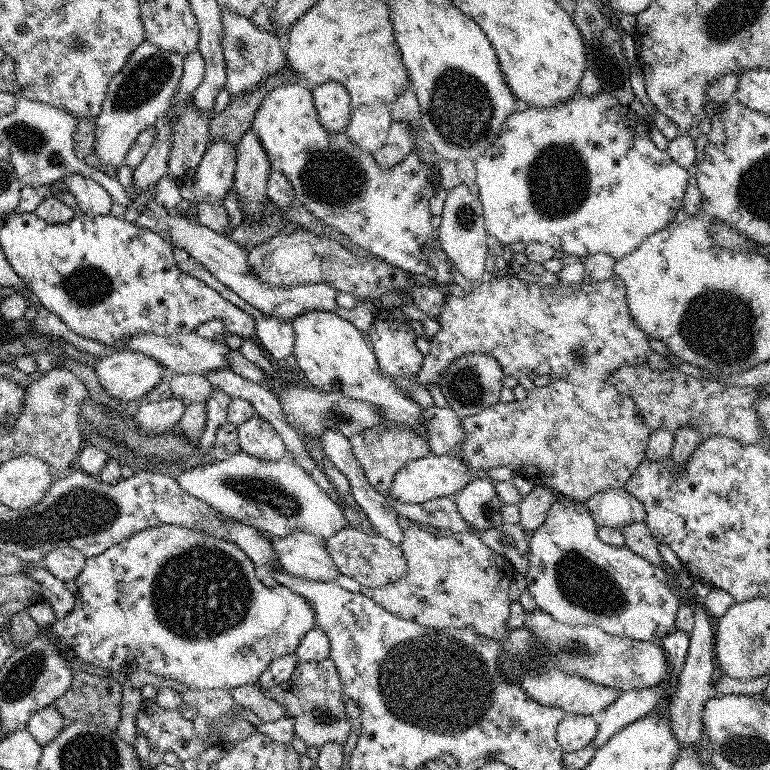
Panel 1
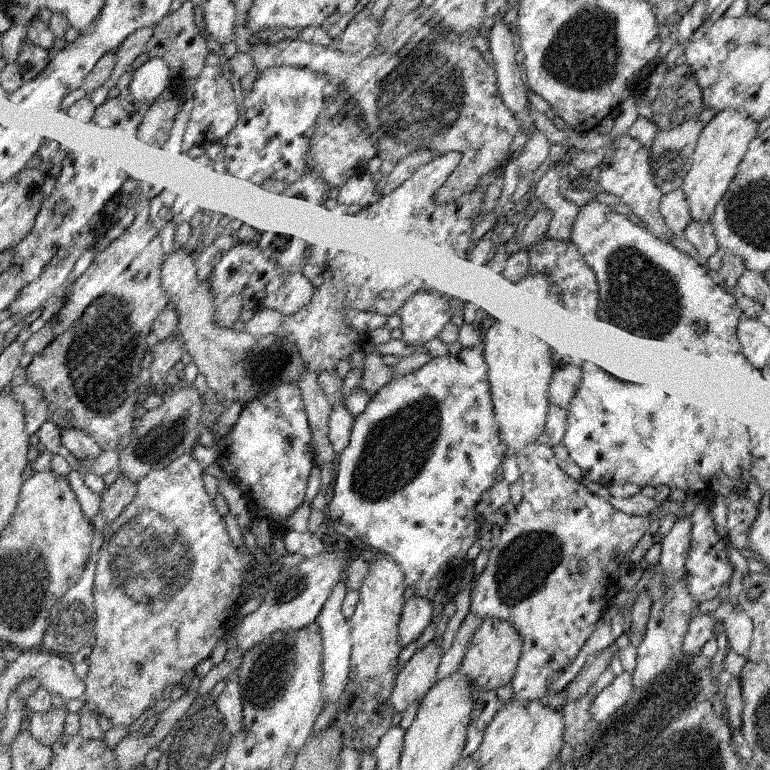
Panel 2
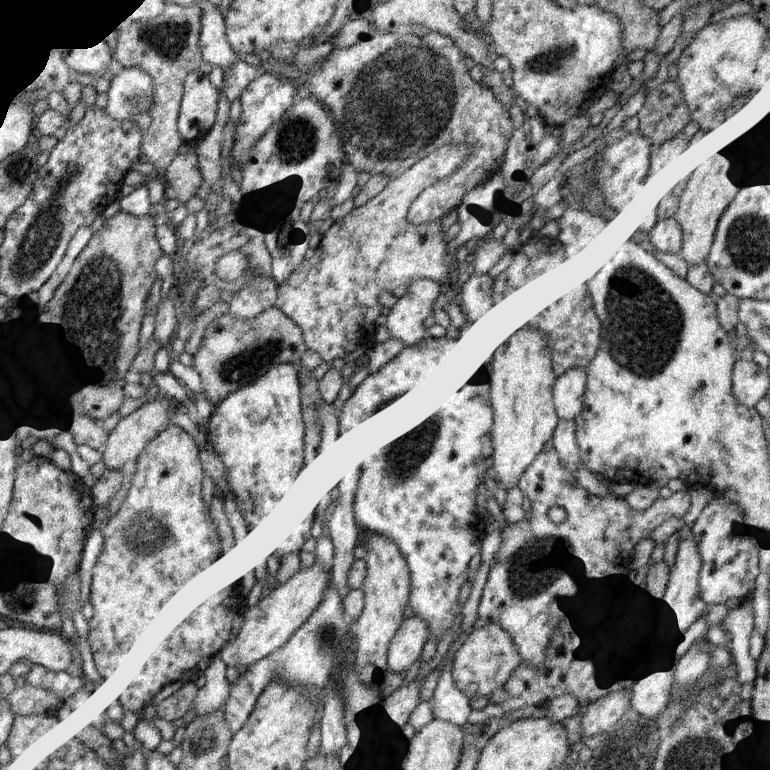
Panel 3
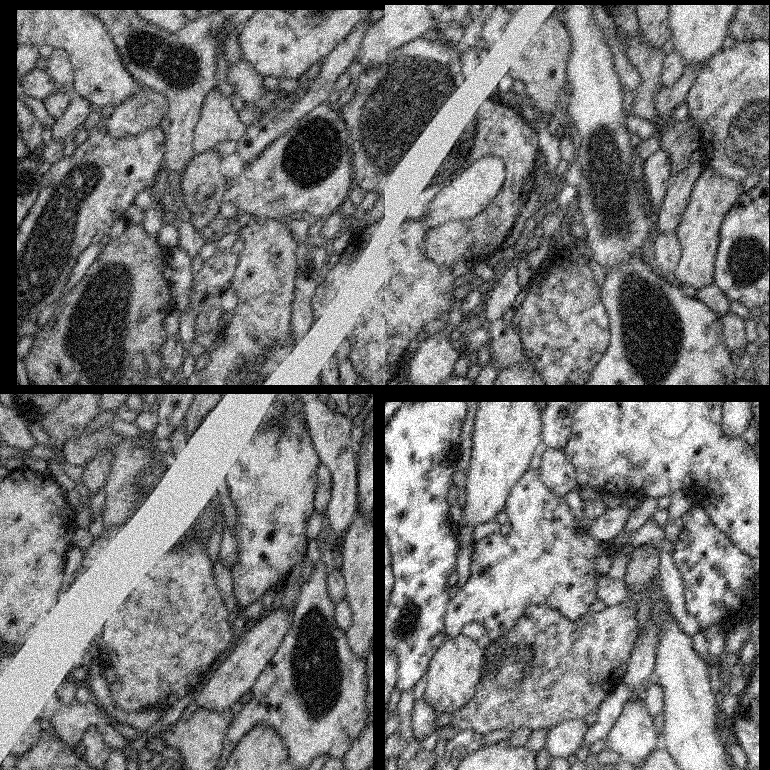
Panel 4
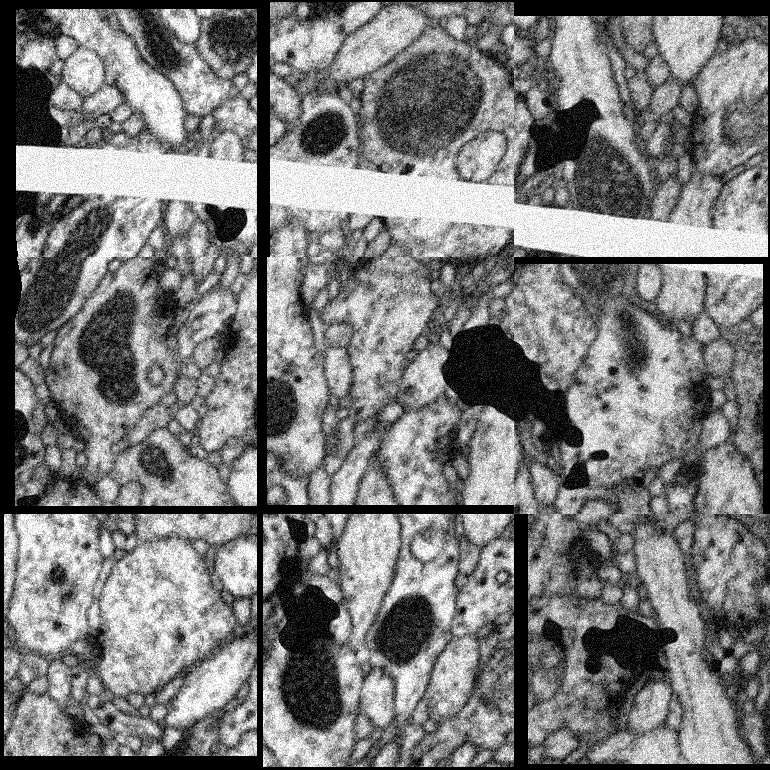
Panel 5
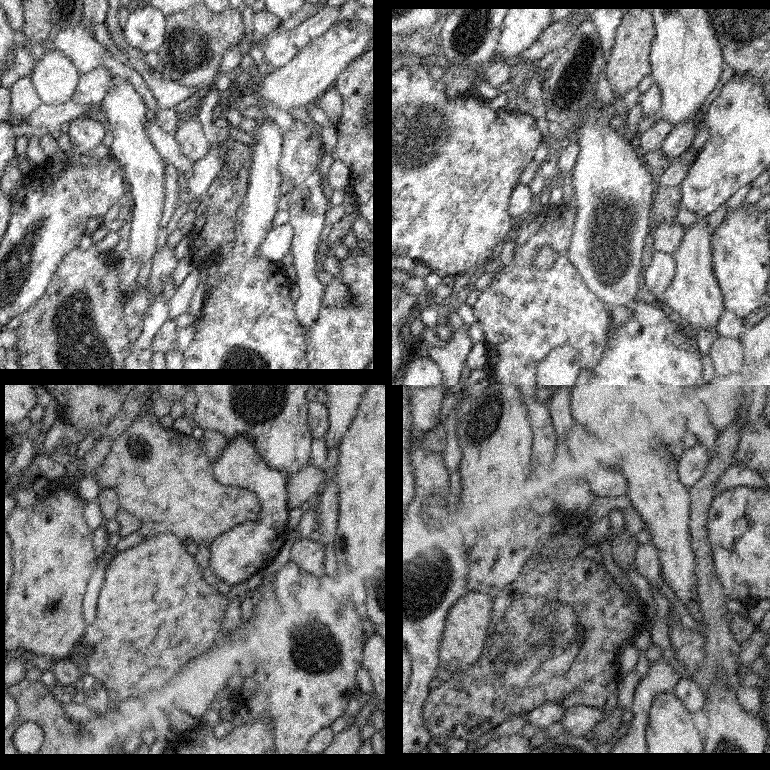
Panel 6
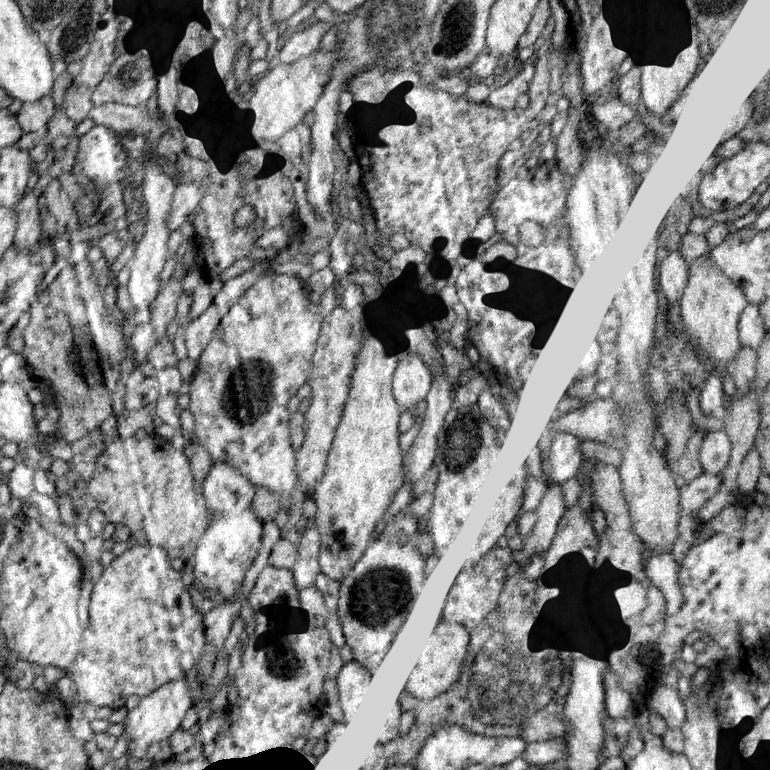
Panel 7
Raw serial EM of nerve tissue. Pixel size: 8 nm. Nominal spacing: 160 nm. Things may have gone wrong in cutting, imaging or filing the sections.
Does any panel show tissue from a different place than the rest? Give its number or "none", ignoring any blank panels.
1

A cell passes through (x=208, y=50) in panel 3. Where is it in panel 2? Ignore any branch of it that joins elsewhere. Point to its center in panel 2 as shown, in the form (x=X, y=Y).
(x=220, y=11)

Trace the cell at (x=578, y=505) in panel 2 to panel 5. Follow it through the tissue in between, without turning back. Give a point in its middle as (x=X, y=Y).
(x=508, y=574)

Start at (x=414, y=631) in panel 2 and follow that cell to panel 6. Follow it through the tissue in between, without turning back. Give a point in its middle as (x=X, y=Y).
(x=380, y=659)

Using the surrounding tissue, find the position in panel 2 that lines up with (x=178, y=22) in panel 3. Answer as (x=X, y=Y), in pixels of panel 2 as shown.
(x=191, y=21)

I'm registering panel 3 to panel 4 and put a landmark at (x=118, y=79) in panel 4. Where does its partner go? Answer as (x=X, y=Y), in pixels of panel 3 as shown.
(x=107, y=71)

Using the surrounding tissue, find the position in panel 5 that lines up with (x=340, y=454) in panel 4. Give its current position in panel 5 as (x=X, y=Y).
(x=344, y=448)

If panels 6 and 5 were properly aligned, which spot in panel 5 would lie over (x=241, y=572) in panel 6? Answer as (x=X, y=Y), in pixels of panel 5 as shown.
(x=247, y=592)

